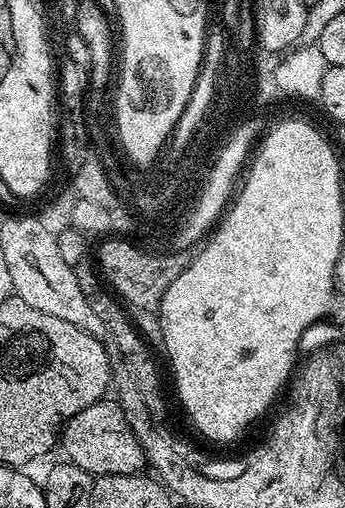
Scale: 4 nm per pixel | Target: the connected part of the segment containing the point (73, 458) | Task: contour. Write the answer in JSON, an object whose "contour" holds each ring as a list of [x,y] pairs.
{"contour":[[[104,400],[94,402],[89,408],[77,412],[65,423],[61,431],[61,450],[65,453],[66,461],[77,464],[85,468],[92,476],[100,474],[137,474],[148,465],[147,455],[143,453],[143,444],[137,440],[132,423],[127,423],[127,418],[123,415],[123,410],[115,402]]]}

